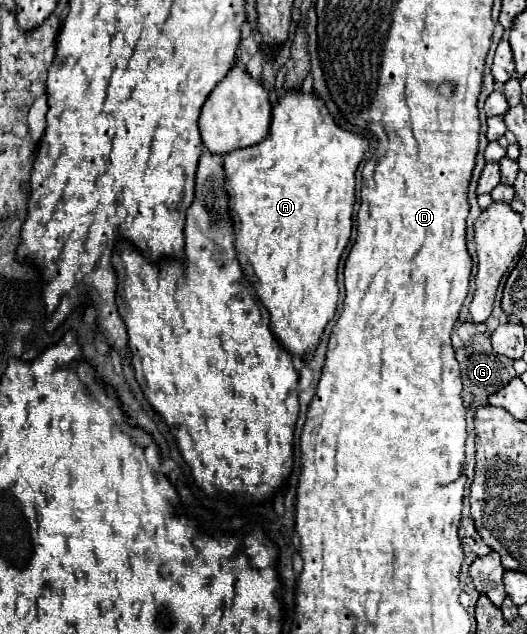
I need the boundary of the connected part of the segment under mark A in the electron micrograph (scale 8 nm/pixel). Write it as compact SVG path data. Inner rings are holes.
M300 90L288 92L284 94L278 104L272 108L272 124L270 124L270 134L256 146L250 148L242 148L242 150L234 150L230 154L224 156L224 172L226 172L226 190L228 190L228 212L232 214L232 224L236 230L236 256L240 260L240 266L244 270L244 276L248 278L248 270L254 272L254 276L258 280L250 280L260 302L268 308L270 312L270 326L272 326L272 334L276 334L278 342L284 344L284 350L288 350L292 356L298 358L306 358L308 354L312 354L322 338L322 332L326 328L326 324L332 320L334 312L336 312L336 304L338 304L338 284L336 284L336 270L338 270L338 262L340 256L344 252L344 248L350 242L350 234L352 234L352 212L354 212L354 184L356 184L356 170L360 160L364 158L368 150L368 140L362 136L354 136L352 132L346 132L342 128L338 128L332 120L332 116L328 114L324 102L314 96L314 94L302 94Z

